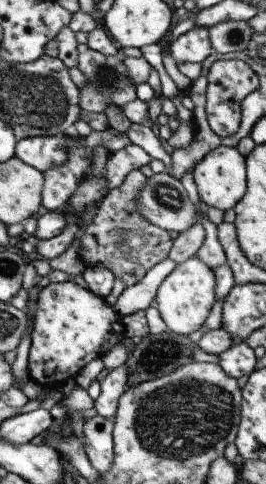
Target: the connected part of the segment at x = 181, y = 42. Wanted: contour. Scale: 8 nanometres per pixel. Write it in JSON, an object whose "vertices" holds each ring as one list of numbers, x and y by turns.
{"vertices":[[195,26,190,31,182,34,175,41,169,40,171,55,175,61,189,61,202,63,214,52,207,28]]}

